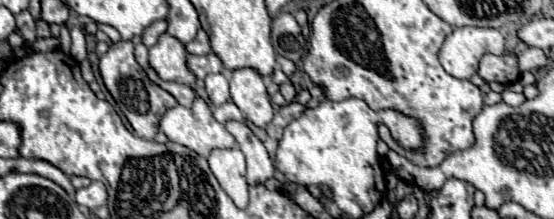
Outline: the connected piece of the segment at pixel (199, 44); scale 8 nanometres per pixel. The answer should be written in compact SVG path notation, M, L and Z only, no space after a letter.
M198 29L196 37L190 43L186 43L186 49L188 49L188 53L194 53L194 55L206 55L206 53L210 53L212 49L210 49L210 41L208 41L206 31Z

